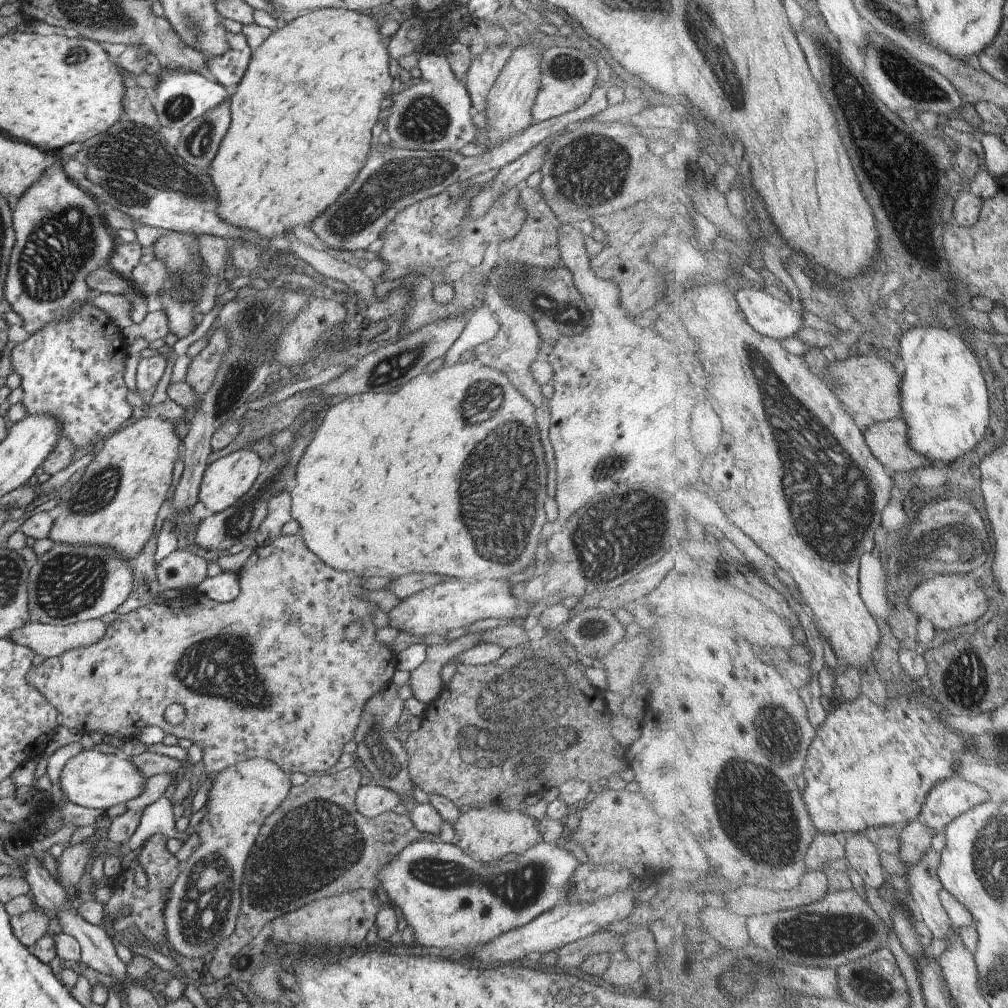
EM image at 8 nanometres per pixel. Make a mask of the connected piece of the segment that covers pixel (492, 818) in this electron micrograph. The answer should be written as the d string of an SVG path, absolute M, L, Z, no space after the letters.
M470 808L453 826L454 837L451 844L461 849L469 858L483 865L501 861L505 854L521 854L539 844L541 837L535 829L535 819L521 814L518 810L505 811L500 808L476 810Z

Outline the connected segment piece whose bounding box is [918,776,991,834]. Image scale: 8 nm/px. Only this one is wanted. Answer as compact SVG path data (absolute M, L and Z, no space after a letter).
M959 776L949 777L932 786L918 819L926 827L936 831L935 834L942 833L957 816L989 801L989 792L982 790L977 784L967 782Z

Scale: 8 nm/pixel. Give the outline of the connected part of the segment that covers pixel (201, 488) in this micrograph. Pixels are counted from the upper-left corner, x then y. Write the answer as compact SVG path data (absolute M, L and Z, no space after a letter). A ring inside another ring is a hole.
M239 449L228 456L220 457L210 465L206 465L205 472L198 486L198 501L213 513L234 505L251 488L260 471L262 460L256 452L249 449Z

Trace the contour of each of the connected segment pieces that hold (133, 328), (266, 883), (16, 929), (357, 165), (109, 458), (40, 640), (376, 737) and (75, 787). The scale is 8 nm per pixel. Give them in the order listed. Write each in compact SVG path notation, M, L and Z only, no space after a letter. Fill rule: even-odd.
M151 306L140 324L131 323L131 326L121 329L121 334L126 344L131 344L139 336L149 343L157 338L164 338L167 330L168 320L164 312L159 307Z
M354 765L338 772L309 774L302 785L292 785L285 800L264 819L242 870L241 908L237 914L234 931L227 940L222 942L223 946L215 950L215 956L213 956L213 964L211 964L213 978L219 978L215 976L215 968L217 968L217 974L221 974L221 970L228 974L231 967L229 964L235 959L237 950L243 948L247 942L251 942L253 936L271 918L283 912L288 913L289 910L294 911L311 901L333 897L339 893L357 889L375 891L379 884L376 870L383 863L389 862L404 846L407 846L407 843L423 838L433 839L430 835L420 833L406 814L398 815L391 810L372 819L359 814L354 805L354 798L360 787L361 776Z
M31 909L19 916L8 916L8 921L16 939L28 949L45 934L49 922L47 916L39 909Z
M319 9L312 10L288 22L282 22L278 28L257 46L250 57L240 81L234 86L230 96L230 121L219 148L207 166L205 174L213 184L216 205L215 214L228 225L252 233L244 237L227 242L227 256L231 259L236 270L249 270L253 266L260 266L260 255L269 246L273 236L281 236L298 226L309 227L310 224L356 179L370 153L371 128L379 117L379 102L390 92L390 72L387 70L388 52L380 41L382 37L377 32L381 22L381 15L375 17L370 13L358 13L347 9Z
M159 416L153 417L140 417L133 418L133 420L121 426L119 430L113 432L107 436L103 442L98 446L96 456L90 461L90 463L84 468L83 475L73 485L67 486L67 489L62 493L62 501L60 502L61 512L59 516L52 520L51 528L49 529L46 538L54 543L63 543L65 545L91 545L92 547L103 547L104 549L110 549L123 563L133 564L133 560L137 556L138 552L145 546L145 543L151 536L153 536L153 528L155 528L155 518L157 518L157 510L160 509L161 503L165 499L165 493L169 491L171 486L171 480L173 480L173 463L177 460L177 457L181 456L181 439L176 435L174 431L173 420L161 420Z
M118 614L61 626L29 620L23 626L11 630L6 638L16 645L30 648L41 658L56 657L66 650L86 647L97 642L106 626L114 621Z
M390 682L385 689L366 702L352 740L356 743L355 755L368 770L375 785L392 790L398 796L411 796L413 787L408 773L408 758L402 744L391 734L391 728L403 709L402 700L396 695L396 690L397 686Z
M85 749L65 762L59 780L60 790L70 803L87 808L101 808L104 811L140 795L143 783L146 783L146 779L137 773L125 756Z

